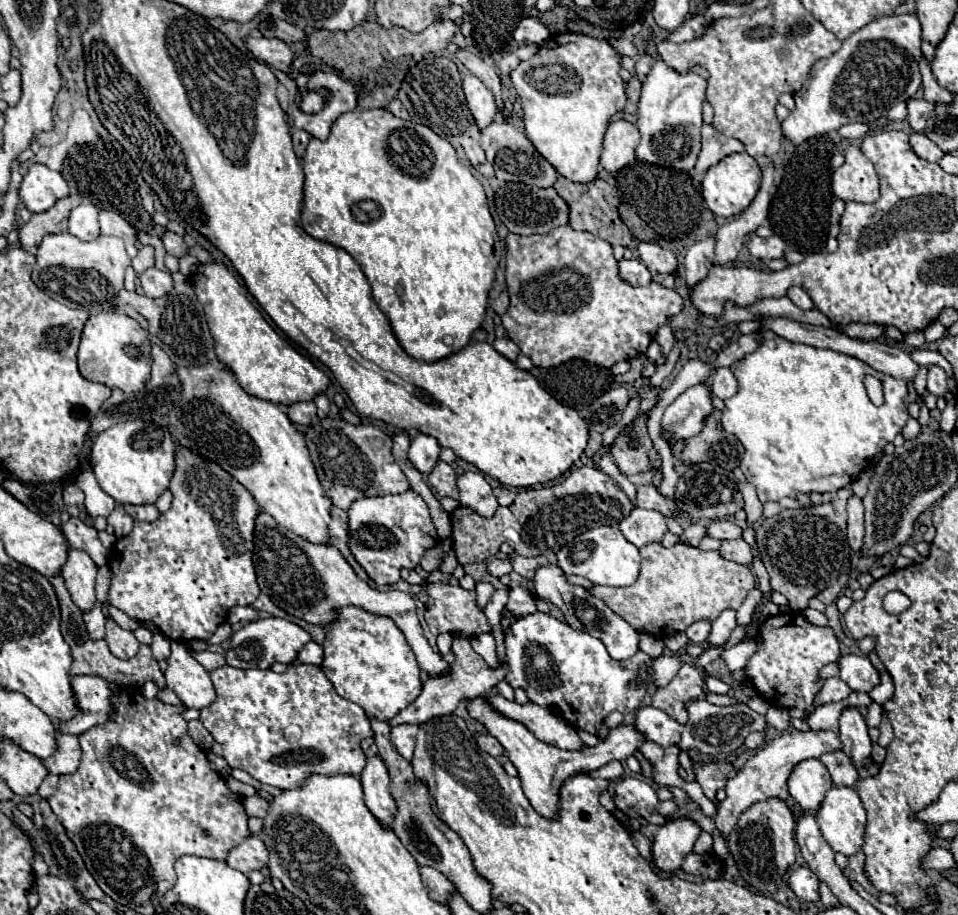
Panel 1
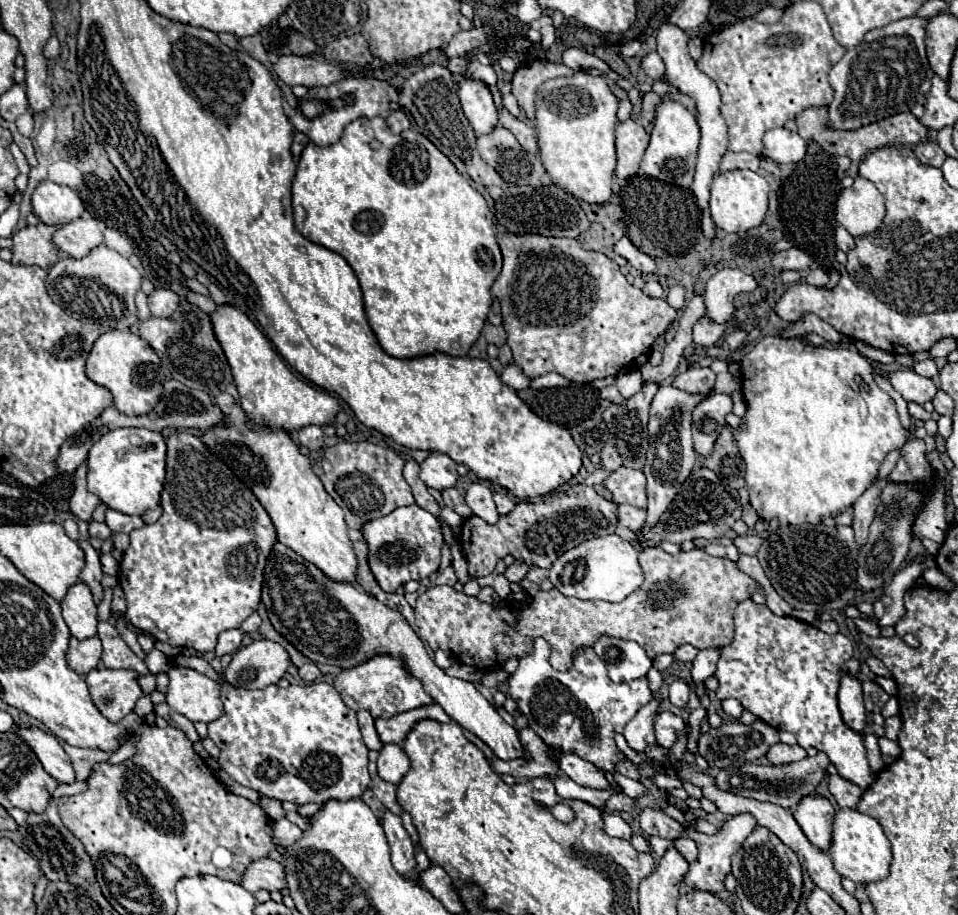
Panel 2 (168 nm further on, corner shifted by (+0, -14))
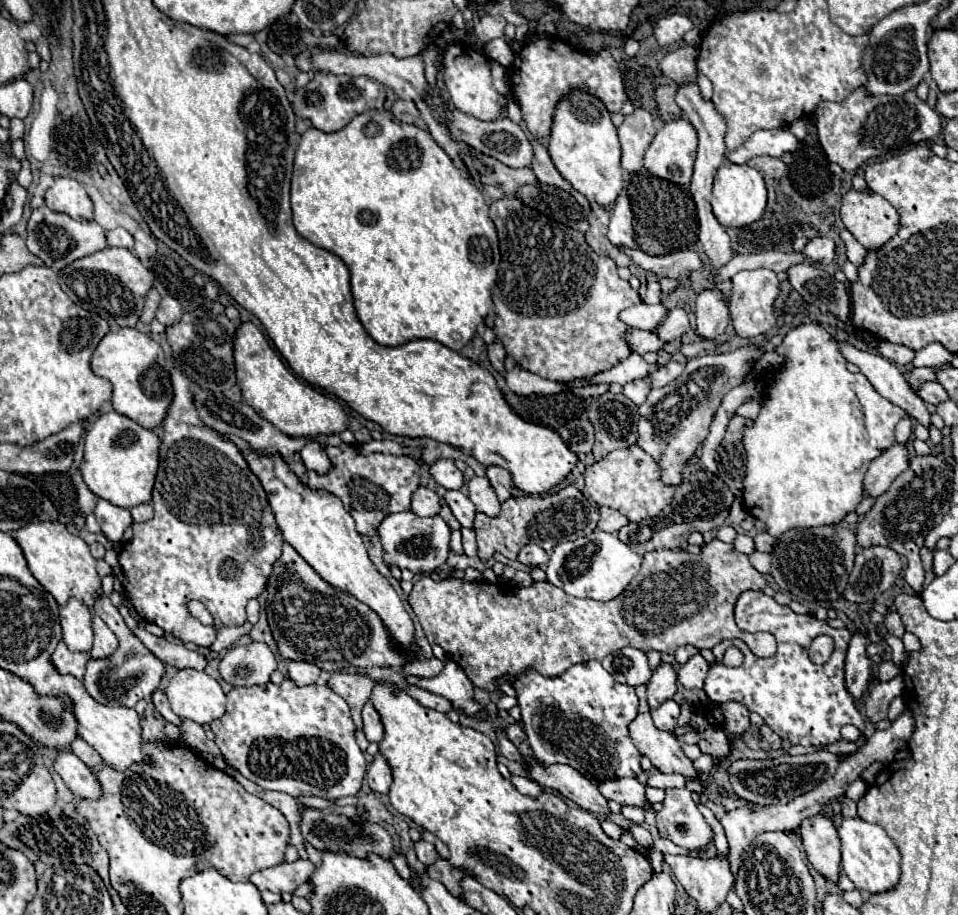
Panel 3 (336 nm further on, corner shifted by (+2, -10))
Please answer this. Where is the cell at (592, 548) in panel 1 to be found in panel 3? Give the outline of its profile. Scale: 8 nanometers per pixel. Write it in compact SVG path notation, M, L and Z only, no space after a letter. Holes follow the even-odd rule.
M593 531L587 537L559 543L547 563L547 579L555 587L573 597L589 597L595 601L611 601L623 593L629 581L639 573L641 557L635 555L615 533Z

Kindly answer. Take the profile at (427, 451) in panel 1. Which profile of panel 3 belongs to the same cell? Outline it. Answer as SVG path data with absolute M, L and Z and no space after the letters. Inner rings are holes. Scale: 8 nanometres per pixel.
M437 459L429 467L429 475L435 479L437 485L445 489L461 489L463 485L463 473L455 467L453 459Z

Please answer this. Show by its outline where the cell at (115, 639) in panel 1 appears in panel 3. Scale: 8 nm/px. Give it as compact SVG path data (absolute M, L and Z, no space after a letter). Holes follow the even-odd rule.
M93 617L93 631L95 631L95 641L93 641L93 649L91 649L93 659L111 657L119 647L115 633L99 617Z

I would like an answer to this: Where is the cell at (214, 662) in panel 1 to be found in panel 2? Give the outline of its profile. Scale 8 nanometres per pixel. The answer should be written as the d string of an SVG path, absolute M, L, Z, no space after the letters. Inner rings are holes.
M177 655L177 657L173 657L173 663L179 665L179 667L195 669L195 671L199 671L199 673L203 673L203 675L215 679L215 681L219 681L219 677L221 677L203 657L185 657L185 655Z

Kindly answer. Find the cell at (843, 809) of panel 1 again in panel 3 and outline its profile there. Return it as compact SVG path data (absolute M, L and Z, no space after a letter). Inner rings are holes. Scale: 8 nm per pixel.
M847 817L837 827L841 837L841 871L855 883L857 889L865 889L869 893L881 893L897 885L901 875L901 855L893 839L885 833L883 827L863 821L859 817Z

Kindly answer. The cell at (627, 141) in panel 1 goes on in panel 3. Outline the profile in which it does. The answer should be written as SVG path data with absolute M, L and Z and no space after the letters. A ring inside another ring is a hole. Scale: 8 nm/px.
M635 109L631 115L625 115L625 121L617 131L619 131L619 141L621 141L621 167L629 173L641 171L643 169L643 153L655 137L655 125L653 125L651 113L645 109Z

